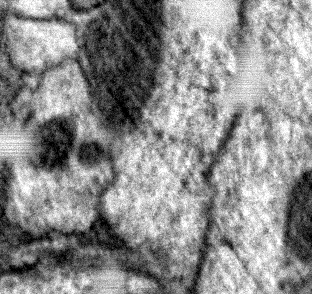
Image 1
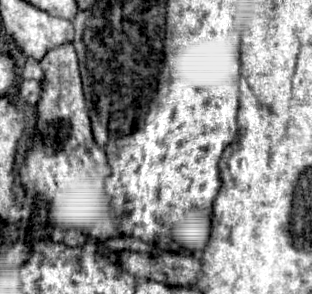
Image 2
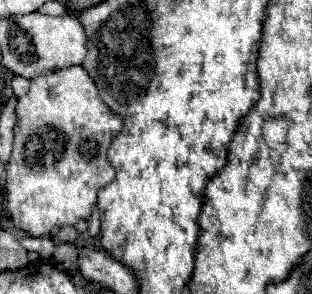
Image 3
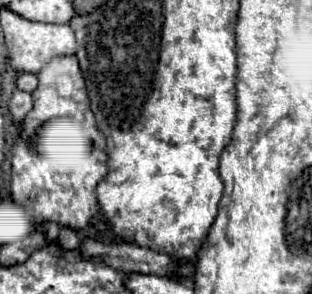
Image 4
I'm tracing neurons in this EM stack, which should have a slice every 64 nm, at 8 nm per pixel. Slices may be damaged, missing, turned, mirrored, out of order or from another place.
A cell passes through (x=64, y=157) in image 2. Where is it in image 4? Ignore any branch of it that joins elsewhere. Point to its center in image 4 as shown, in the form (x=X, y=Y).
(x=56, y=171)

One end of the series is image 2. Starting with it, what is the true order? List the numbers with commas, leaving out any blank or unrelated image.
2, 4, 1, 3

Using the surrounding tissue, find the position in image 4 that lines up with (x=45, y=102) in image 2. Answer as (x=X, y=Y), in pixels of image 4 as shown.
(x=42, y=108)

